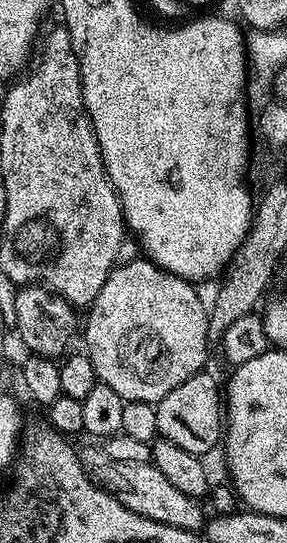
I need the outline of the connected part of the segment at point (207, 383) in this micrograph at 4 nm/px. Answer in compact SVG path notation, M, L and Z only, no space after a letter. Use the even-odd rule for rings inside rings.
M201 371L190 375L186 383L174 387L170 395L155 402L158 415L158 434L163 440L177 444L182 451L205 455L222 441L222 385L208 374Z

